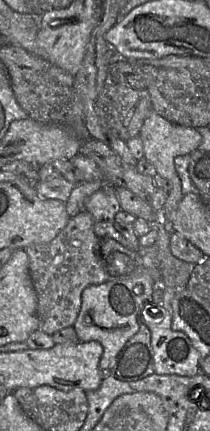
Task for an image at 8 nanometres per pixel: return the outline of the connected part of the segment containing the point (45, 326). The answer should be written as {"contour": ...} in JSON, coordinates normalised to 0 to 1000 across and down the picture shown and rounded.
{"contour":[[[390,485],[333,501],[305,529],[238,561],[110,575],[138,596],[138,636],[176,687],[186,763],[229,777],[343,759],[386,710],[386,682],[433,661],[510,652],[467,596],[476,552],[448,538],[438,501]]]}

